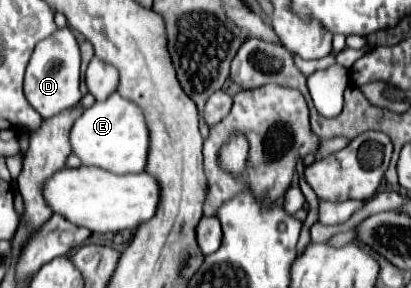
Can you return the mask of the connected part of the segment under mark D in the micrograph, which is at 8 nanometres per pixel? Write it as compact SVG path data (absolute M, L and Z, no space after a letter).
M69 26L57 30L51 38L45 38L37 44L25 70L25 98L41 114L41 118L53 118L55 114L69 110L83 98L79 90L79 64L79 44Z

